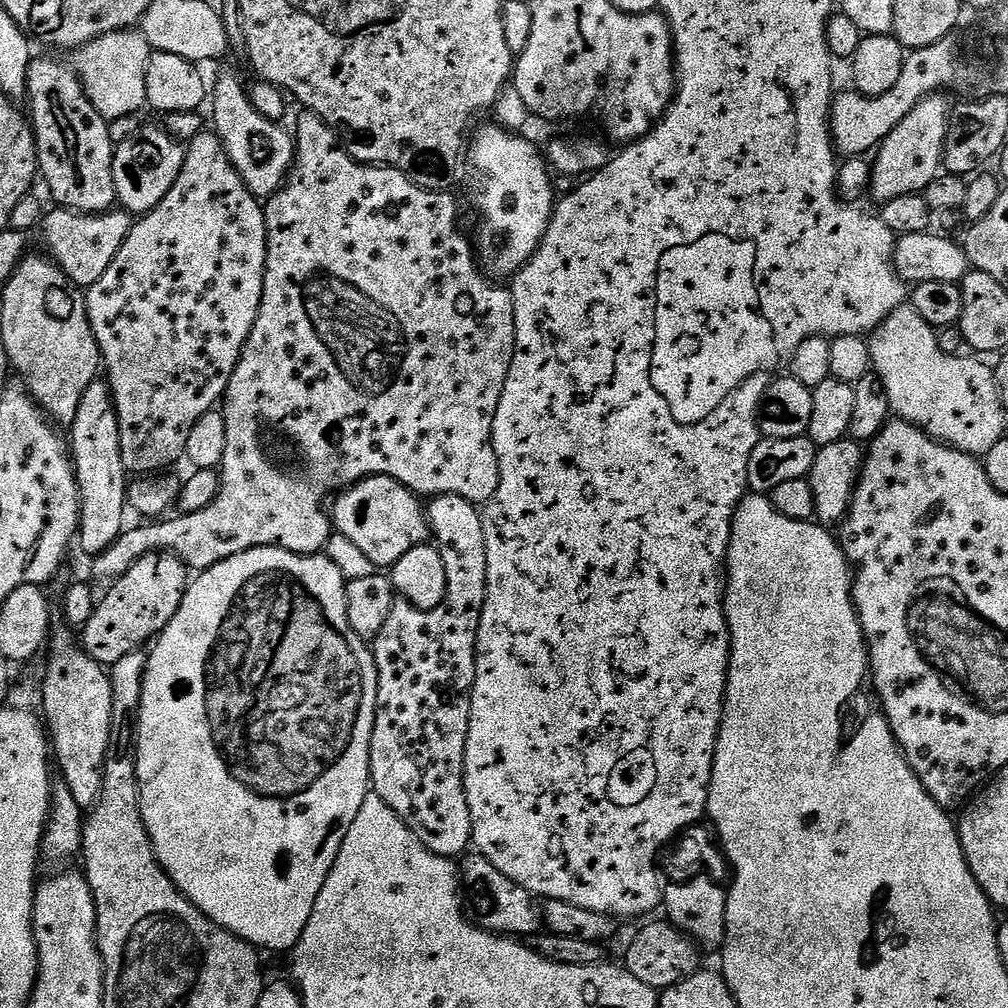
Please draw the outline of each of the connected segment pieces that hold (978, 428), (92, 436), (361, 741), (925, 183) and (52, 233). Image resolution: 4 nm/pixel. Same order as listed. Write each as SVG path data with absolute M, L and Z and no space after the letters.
M910 306L894 310L890 318L871 333L868 349L872 359L872 372L880 379L890 398L893 413L907 424L920 428L934 440L950 448L956 448L968 456L982 458L999 440L1005 439L1004 412L1006 406L1000 397L1000 387L996 385L996 373L983 364L983 359L971 355L949 354L938 343L938 332L928 325Z
M97 378L93 384L86 386L86 394L82 394L82 402L78 402L78 414L74 414L70 432L70 459L80 495L78 548L80 544L88 558L95 558L110 550L110 546L114 546L117 538L126 531L124 512L129 511L130 473L122 462L118 414L107 379Z
M255 548L246 550L237 556L226 558L212 568L203 569L200 576L191 581L188 591L185 592L178 614L168 623L163 632L155 637L154 643L148 652L148 665L144 671L144 685L142 686L142 702L140 703L140 719L136 721L136 773L140 783L140 809L142 822L148 831L150 842L154 846L154 854L158 862L164 867L164 873L174 882L174 886L190 901L206 918L214 921L218 927L224 928L240 940L252 945L257 950L269 948L272 952L284 952L296 947L306 930L306 922L310 922L310 914L314 914L314 902L318 902L318 894L322 894L322 885L330 874L330 866L338 858L342 850L342 842L346 838L346 830L350 830L350 822L362 810L362 802L370 795L370 742L374 730L374 714L376 713L376 699L378 698L378 670L376 660L372 657L372 649L354 630L350 630L350 622L346 618L346 590L348 585L342 570L330 562L326 554L314 556L299 556L281 548Z
M947 95L928 96L884 139L872 164L872 198L883 204L894 198L919 195L928 188L930 182L941 175L944 162L944 144L948 140L952 108L948 105Z
M57 207L44 220L44 244L47 255L56 261L56 265L72 279L72 283L81 290L87 290L110 270L122 242L126 242L134 223L131 212L109 210L99 214L81 214L67 208Z

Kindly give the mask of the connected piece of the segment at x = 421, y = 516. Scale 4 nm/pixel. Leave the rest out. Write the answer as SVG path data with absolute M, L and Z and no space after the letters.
M367 476L341 491L335 500L336 505L330 508L335 531L350 538L350 542L354 542L354 546L358 546L358 550L362 550L362 554L366 554L377 569L391 569L402 554L410 554L410 550L429 539L428 517L421 497L394 478Z

